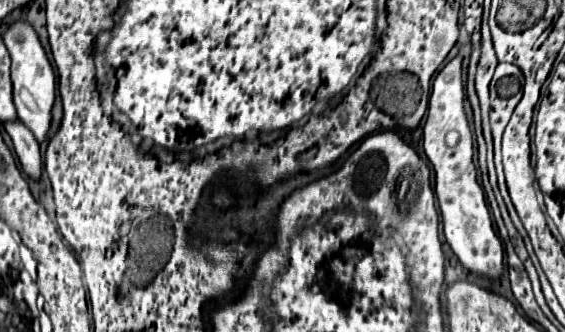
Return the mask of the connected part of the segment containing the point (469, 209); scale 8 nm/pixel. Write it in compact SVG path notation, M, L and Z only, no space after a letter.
M453 58L435 76L429 98L427 120L423 128L425 154L435 168L435 194L443 216L445 238L459 262L481 276L497 278L503 272L503 244L495 232L485 192L477 182L473 164L473 134L464 110L465 90L461 80L461 58Z

